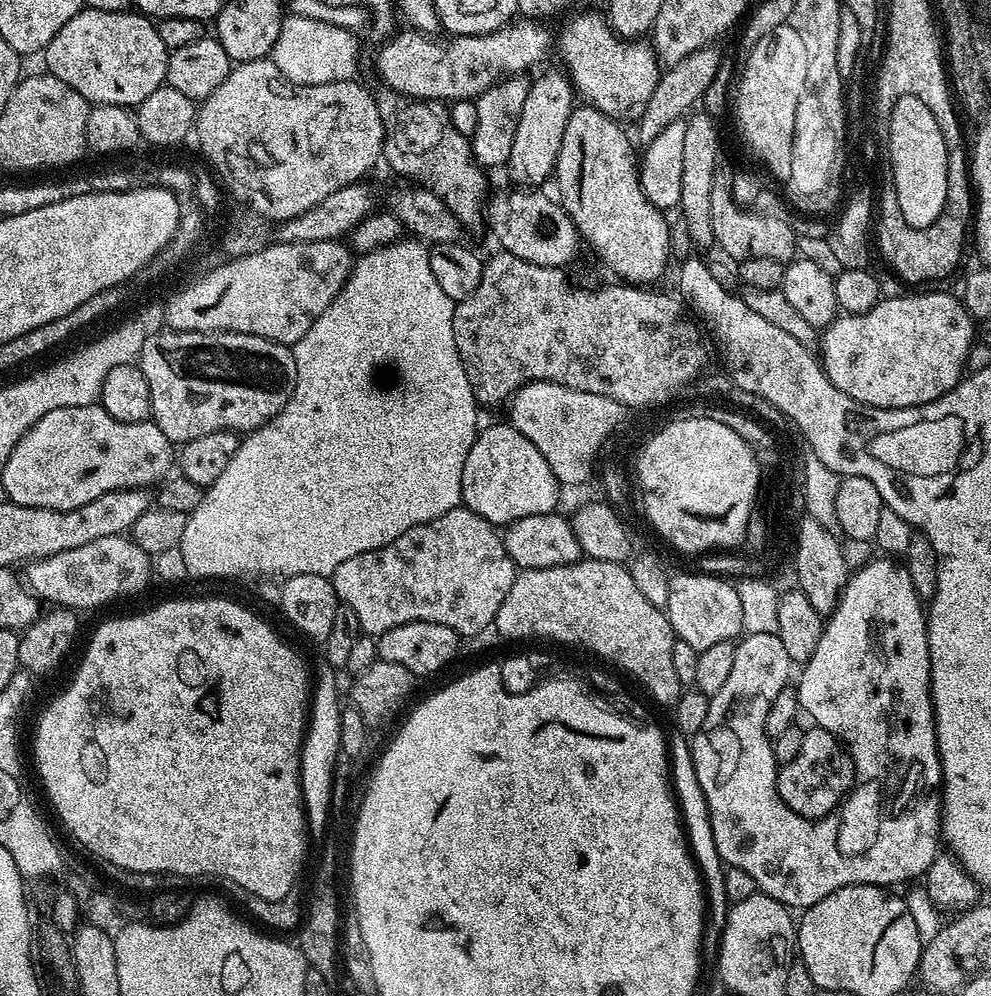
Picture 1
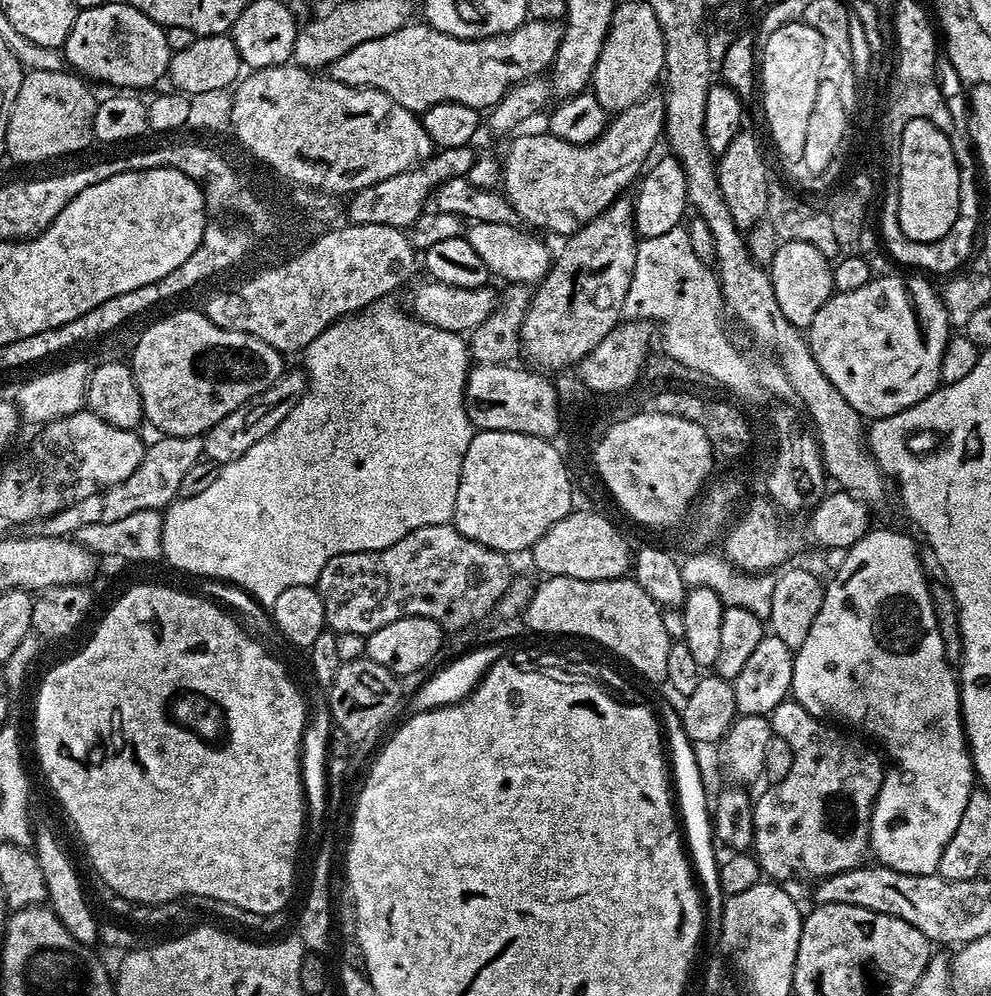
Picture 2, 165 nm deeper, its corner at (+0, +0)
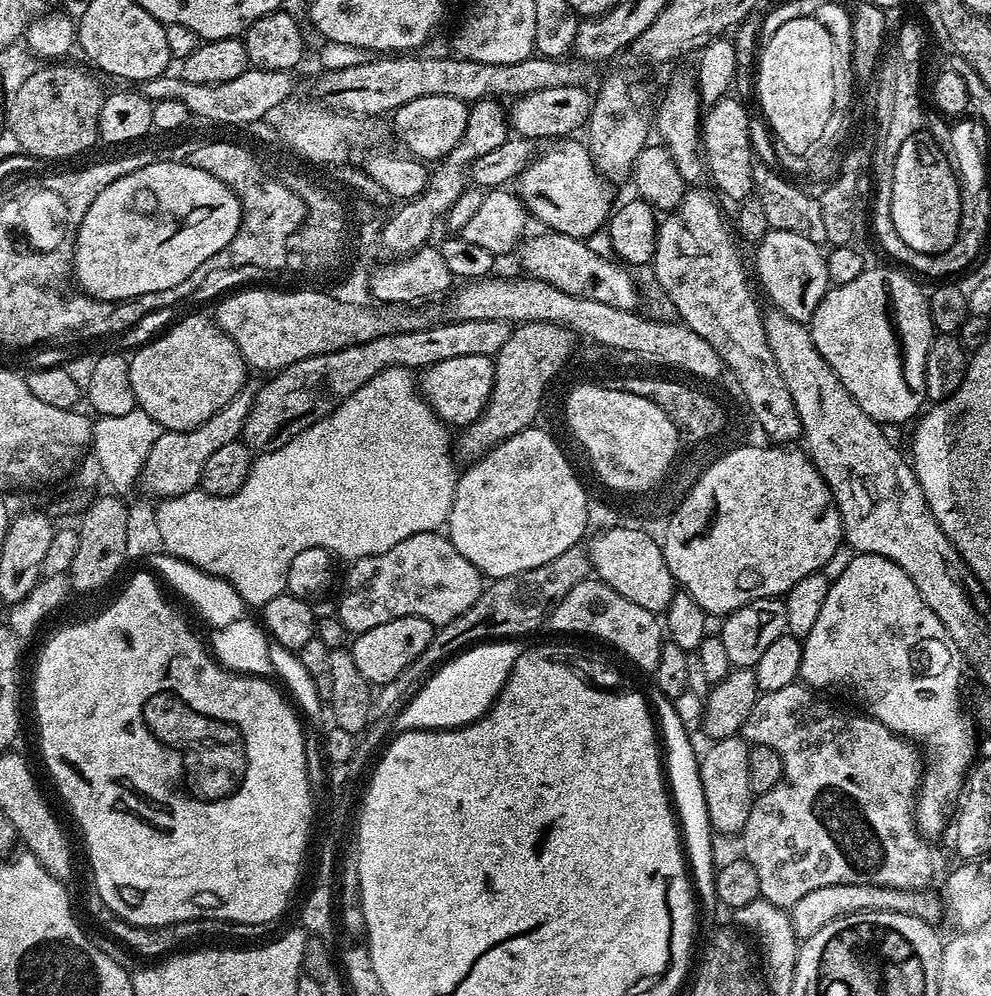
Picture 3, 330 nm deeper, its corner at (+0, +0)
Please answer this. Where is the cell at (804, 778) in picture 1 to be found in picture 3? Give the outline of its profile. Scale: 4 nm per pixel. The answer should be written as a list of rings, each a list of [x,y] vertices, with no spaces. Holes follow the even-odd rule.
[[[797,682],[790,686],[782,686],[782,690],[770,690],[760,692],[754,702],[753,709],[747,715],[742,729],[742,736],[749,745],[769,744],[781,756],[784,763],[784,777],[768,793],[757,795],[752,801],[750,818],[746,818],[746,826],[742,833],[744,839],[743,859],[758,870],[758,886],[761,897],[769,900],[774,906],[791,910],[798,898],[805,897],[812,890],[818,890],[820,886],[834,886],[842,882],[854,882],[855,884],[873,884],[874,886],[894,886],[895,888],[926,888],[932,880],[932,852],[928,849],[929,841],[920,835],[916,829],[916,817],[914,815],[914,793],[917,791],[922,775],[922,756],[917,745],[911,740],[892,732],[882,722],[873,720],[867,714],[851,716],[832,704],[823,700],[823,695],[817,694],[812,688],[803,682]]]

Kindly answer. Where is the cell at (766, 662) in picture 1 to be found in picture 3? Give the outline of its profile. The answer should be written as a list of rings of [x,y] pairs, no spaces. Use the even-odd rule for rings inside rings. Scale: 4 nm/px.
[[[868,553],[853,555],[846,570],[829,585],[825,605],[803,642],[795,636],[779,636],[762,653],[762,658],[758,658],[754,669],[760,692],[782,690],[782,686],[797,683],[798,677],[814,690],[824,690],[820,688],[836,684],[852,690],[867,715],[919,746],[926,767],[914,796],[914,815],[916,829],[925,838],[940,836],[947,824],[949,827],[954,809],[965,791],[966,777],[974,764],[972,736],[966,726],[962,688],[960,692],[962,670],[963,656],[958,646],[938,616],[926,605],[909,575],[889,559]]]

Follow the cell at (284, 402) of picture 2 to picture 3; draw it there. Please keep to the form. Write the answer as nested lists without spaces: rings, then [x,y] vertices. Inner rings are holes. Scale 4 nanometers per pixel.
[[[494,319],[448,320],[443,323],[429,323],[413,332],[390,334],[321,356],[302,358],[302,362],[294,362],[269,375],[265,379],[268,381],[256,388],[250,414],[246,414],[246,422],[240,431],[243,443],[256,454],[278,450],[302,434],[302,430],[330,415],[343,400],[350,398],[350,394],[374,378],[374,374],[387,368],[427,370],[433,364],[446,362],[446,358],[495,358],[502,346],[506,346],[506,338],[510,338],[513,329],[513,325]]]

